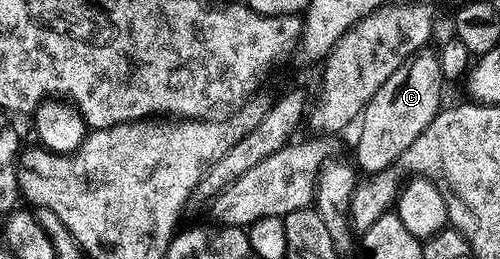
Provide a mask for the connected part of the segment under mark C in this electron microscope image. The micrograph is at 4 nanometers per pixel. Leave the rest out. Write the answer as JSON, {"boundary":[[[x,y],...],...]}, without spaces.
{"boundary":[[[423,50],[410,57],[408,63],[396,72],[366,104],[358,127],[360,134],[356,144],[357,167],[367,175],[387,171],[398,159],[410,151],[412,142],[430,125],[432,118],[443,107],[442,87],[444,81],[440,74],[438,57],[433,51]]]}

